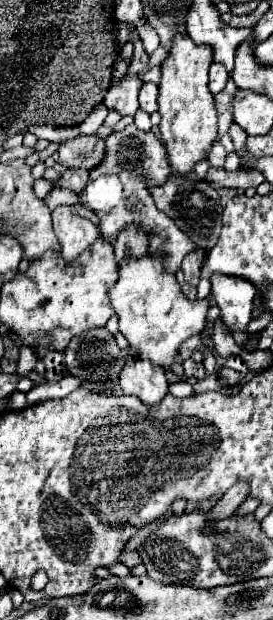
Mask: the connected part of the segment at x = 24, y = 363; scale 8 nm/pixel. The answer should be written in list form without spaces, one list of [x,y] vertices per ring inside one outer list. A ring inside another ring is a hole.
[[[22,344],[20,346],[19,360],[18,360],[18,374],[26,374],[26,372],[32,372],[36,366],[36,356],[32,352],[32,348],[28,344]]]

